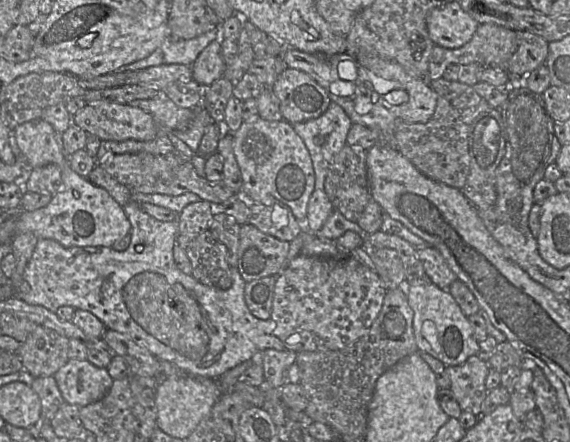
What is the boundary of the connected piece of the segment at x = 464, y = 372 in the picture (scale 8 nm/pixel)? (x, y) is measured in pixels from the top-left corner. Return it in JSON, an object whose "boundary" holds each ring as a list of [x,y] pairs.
{"boundary":[[[477,355],[470,356],[463,364],[456,366],[446,366],[447,373],[451,380],[450,390],[461,407],[462,411],[472,413],[477,416],[481,414],[482,403],[488,392],[485,381],[490,366],[481,360]]]}

